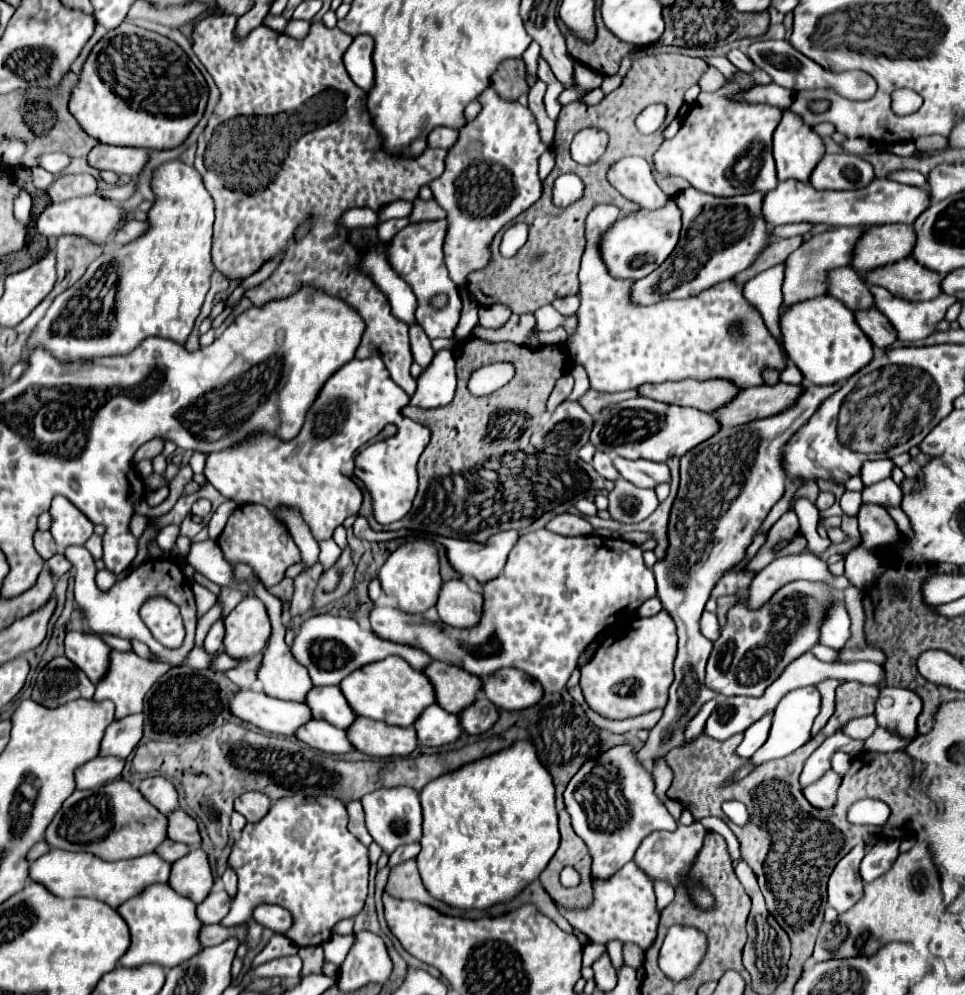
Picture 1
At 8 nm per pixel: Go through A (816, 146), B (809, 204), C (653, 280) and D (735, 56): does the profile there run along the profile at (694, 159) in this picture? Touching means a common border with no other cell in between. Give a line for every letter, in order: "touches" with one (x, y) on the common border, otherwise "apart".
A: touches (772, 147)
B: touches (772, 188)
C: touches (725, 196)
D: touches (748, 72)

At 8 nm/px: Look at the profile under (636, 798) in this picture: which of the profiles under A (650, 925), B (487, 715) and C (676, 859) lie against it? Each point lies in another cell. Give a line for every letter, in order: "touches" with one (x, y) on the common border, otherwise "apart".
A: touches (613, 873)
B: apart
C: touches (649, 834)

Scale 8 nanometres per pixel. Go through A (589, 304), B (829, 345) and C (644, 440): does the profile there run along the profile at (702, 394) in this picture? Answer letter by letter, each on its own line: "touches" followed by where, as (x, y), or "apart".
A: touches (693, 378)
B: apart
C: touches (676, 404)

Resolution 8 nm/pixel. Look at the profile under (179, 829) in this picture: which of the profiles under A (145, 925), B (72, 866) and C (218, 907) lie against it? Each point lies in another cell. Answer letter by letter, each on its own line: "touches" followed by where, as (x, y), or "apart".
A: apart
B: apart
C: apart

